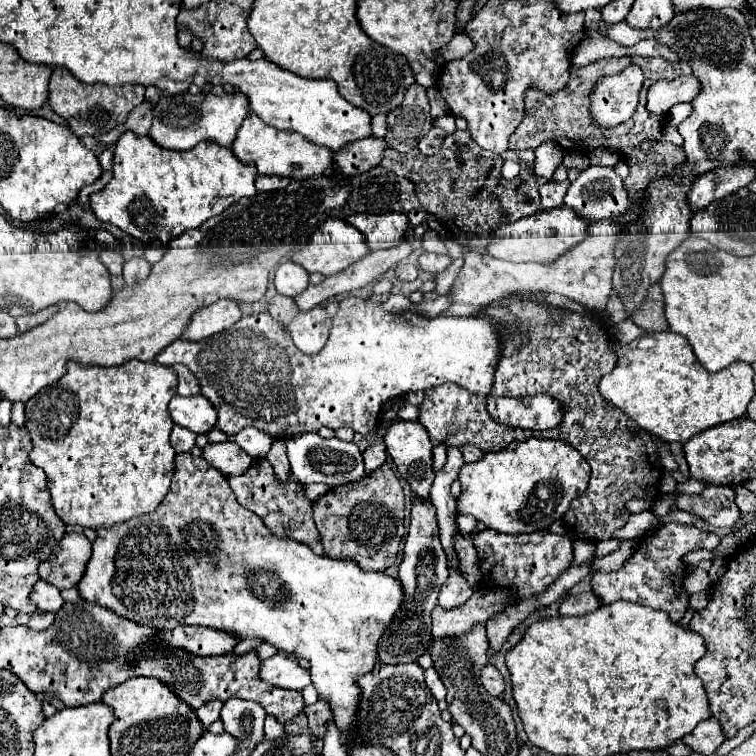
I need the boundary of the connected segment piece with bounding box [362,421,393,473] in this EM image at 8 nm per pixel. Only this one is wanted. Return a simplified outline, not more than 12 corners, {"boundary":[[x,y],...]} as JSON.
{"boundary":[[393,421],[379,425],[372,445],[362,453],[368,473],[386,461],[383,436]]}

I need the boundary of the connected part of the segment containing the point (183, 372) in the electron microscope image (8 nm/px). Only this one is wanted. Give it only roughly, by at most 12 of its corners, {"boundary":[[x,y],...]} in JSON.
{"boundary":[[184,365],[172,367],[178,373],[178,395],[198,395],[198,379]]}

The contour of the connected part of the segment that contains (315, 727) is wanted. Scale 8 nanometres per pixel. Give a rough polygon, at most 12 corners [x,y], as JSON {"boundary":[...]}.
{"boundary":[[328,701],[306,705],[308,727],[316,739],[324,739],[326,723],[334,721]]}

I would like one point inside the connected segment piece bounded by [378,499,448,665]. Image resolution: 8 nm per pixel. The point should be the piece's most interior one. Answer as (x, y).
(422, 572)

